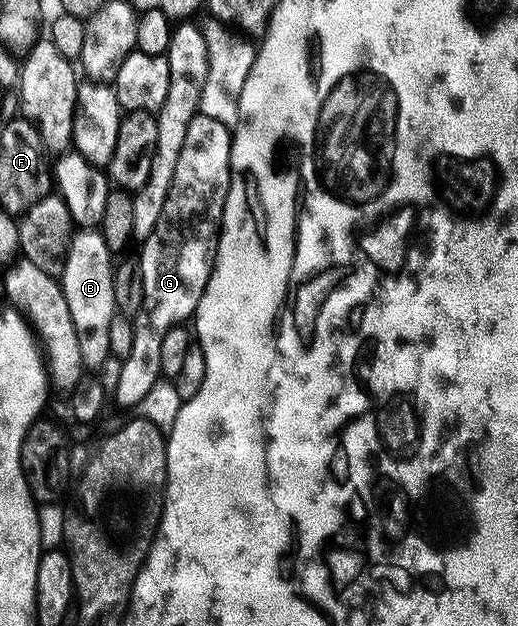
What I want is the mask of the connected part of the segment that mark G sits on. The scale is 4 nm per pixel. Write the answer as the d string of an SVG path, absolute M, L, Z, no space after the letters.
M202 115L196 117L195 121L189 127L189 131L185 135L185 147L181 147L181 159L177 159L177 171L173 171L173 183L169 187L169 195L165 199L165 207L161 207L161 219L157 219L157 227L146 237L141 243L143 254L137 257L139 262L139 270L141 271L141 287L143 288L143 310L133 318L135 330L133 331L133 348L129 350L129 355L122 358L120 364L120 375L117 377L116 389L113 392L113 401L119 405L133 405L139 407L150 389L154 384L161 380L159 368L161 367L161 342L164 341L165 335L169 335L169 331L174 325L183 325L190 322L195 317L197 307L201 303L201 295L207 289L207 284L211 278L211 266L215 260L215 254L219 248L219 230L223 223L223 208L227 202L227 192L231 186L231 139L232 132L228 126L217 123L215 119L209 119Z

